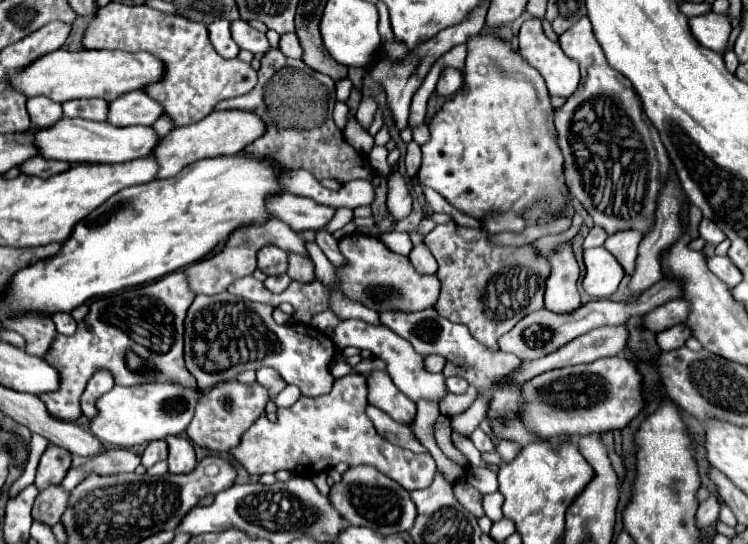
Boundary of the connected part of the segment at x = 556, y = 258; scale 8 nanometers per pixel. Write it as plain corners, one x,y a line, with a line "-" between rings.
559,243
549,255
551,275
547,277
545,287
545,307
557,313
569,313
581,305
577,281
579,281
579,263
575,259
571,243

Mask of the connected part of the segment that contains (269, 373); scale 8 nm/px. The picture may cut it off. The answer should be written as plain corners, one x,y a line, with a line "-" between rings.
261,367
261,369
257,369
257,381
261,383
261,385
265,385
265,387
269,387
269,395
277,395
279,391
283,391
285,389
285,381
281,379
281,375
275,371
275,369
271,369
271,367

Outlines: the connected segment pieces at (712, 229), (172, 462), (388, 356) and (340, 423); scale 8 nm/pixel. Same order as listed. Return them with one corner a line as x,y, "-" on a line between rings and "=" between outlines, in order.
703,219
701,225
699,225
699,235
707,241
707,243
713,243
713,245
719,245
723,239
725,239
725,233
709,219
=
169,435
167,439
169,445
169,471
171,473
189,473
195,469
197,465
197,457
195,457
195,449
193,443
185,437
175,437
=
347,319
343,323
339,323
339,327
335,329
333,335
333,343
339,351
343,351
345,347
353,345
359,349
369,349
375,357
383,359
387,363
387,373
391,375
393,383
411,399
411,401
419,401
419,399
427,399
427,401
441,401
449,391
445,385
445,375
439,373
429,373
423,367
423,355
419,355
411,343
407,343
405,339
401,339
399,335
395,335
389,327
385,325
369,325
365,321
357,321
357,319
=
349,373
335,379
333,389
327,395
299,397
291,407
277,409
275,423
267,421
265,415
259,417
245,431
241,443
229,453
249,471
249,475
287,469
295,475
313,477
337,463
347,463
349,467
371,465
389,479
395,479
407,491
429,487
437,469
431,453
413,453
383,439
365,413
367,405
367,385
363,375

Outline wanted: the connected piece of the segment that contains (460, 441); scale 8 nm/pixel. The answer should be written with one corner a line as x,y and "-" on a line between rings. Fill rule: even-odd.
457,433
452,434
452,441
456,448
458,448
469,460
470,465
474,467
486,467
494,472
498,472
499,467
495,465
487,464
481,456
481,453
473,445
469,437
462,435
457,435

